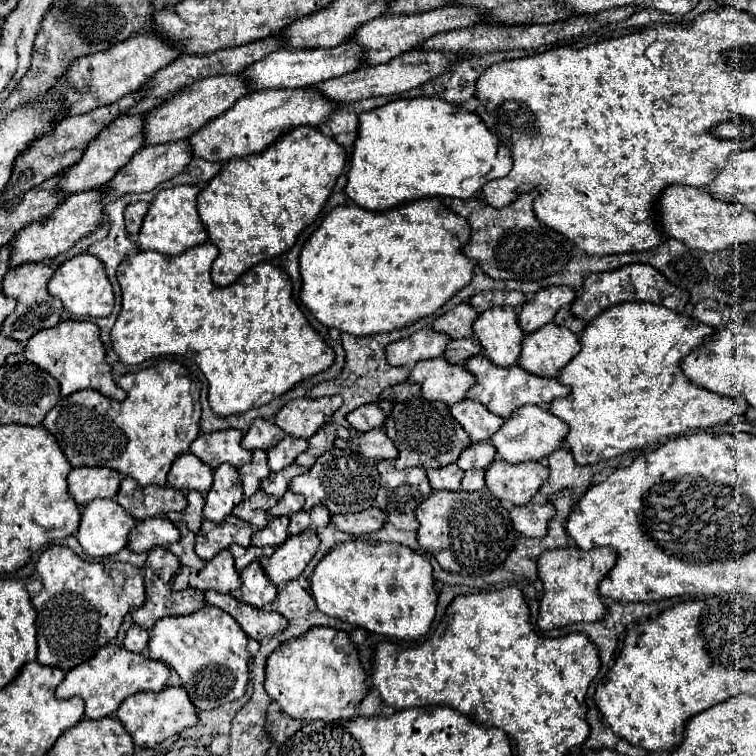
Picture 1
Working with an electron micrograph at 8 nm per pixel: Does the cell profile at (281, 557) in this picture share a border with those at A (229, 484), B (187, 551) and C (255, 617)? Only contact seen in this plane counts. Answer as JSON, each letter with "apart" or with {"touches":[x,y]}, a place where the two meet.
{"A":"apart","B":"apart","C":"apart"}

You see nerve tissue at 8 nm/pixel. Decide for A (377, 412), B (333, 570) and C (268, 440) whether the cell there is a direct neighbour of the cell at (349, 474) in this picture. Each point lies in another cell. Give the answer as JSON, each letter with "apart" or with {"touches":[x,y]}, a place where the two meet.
{"A":"apart","B":"apart","C":"apart"}

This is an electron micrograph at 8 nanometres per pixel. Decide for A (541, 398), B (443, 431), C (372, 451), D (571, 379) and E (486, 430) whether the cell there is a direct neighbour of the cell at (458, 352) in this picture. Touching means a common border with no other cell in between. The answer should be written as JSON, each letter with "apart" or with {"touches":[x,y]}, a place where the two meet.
{"A":{"touches":[471,356]},"B":"apart","C":"apart","D":"apart","E":"apart"}

